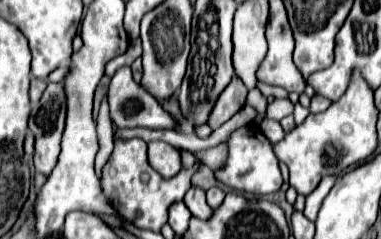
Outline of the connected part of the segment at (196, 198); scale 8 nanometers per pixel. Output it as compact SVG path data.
M191 188L189 194L185 196L185 204L189 206L191 214L195 218L201 218L201 220L209 220L213 216L213 208L207 204L205 200L205 192L199 190L199 188Z

